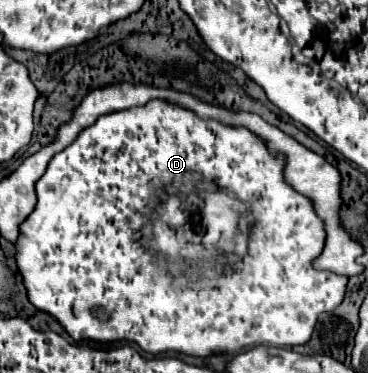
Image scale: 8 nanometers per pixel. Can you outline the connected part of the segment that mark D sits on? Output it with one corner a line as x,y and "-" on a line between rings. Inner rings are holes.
154,99
142,107
136,107
136,109
124,109
124,111
116,111
110,115
102,115
92,127
84,129
68,149
54,155
46,173
36,183
36,195
38,195
36,209
22,223
22,227
20,227
22,235
16,243
18,269
24,277
24,285
28,289
28,297
30,297
32,305
36,305
36,309
46,311
52,317
56,317
62,323
62,327
68,331
68,335
78,343
86,341
86,339
100,341
100,343
132,341
132,343
140,345
140,349
144,349
146,353
152,353
152,355
166,353
166,351
178,351
178,353
186,353
186,355
194,355
194,357
208,357
208,355
220,353
220,351
238,353
244,347
254,347
254,345
290,345
292,347
292,345
306,343
312,337
318,315
332,311
344,299
348,279
342,275
336,275
330,271
318,271
312,267
312,259
324,249
324,239
326,239
324,225
318,219
318,215
314,213
310,199
296,193
292,187
288,187
284,183
284,157
282,159
270,157
264,141
260,137
248,133
248,129
240,129
240,127
232,129
218,121
204,121
178,105
170,105
166,101
-
152,195
156,195
158,201
164,195
162,203
158,203
160,209
150,205
-
154,211
158,211
158,217
152,219
152,241
148,243
152,251
148,251
142,243
148,239
148,233
144,235
142,229
148,223
148,219
154,215
-
168,269
174,275
184,271
188,277
198,277
198,279
190,283
184,275
172,277
168,273

